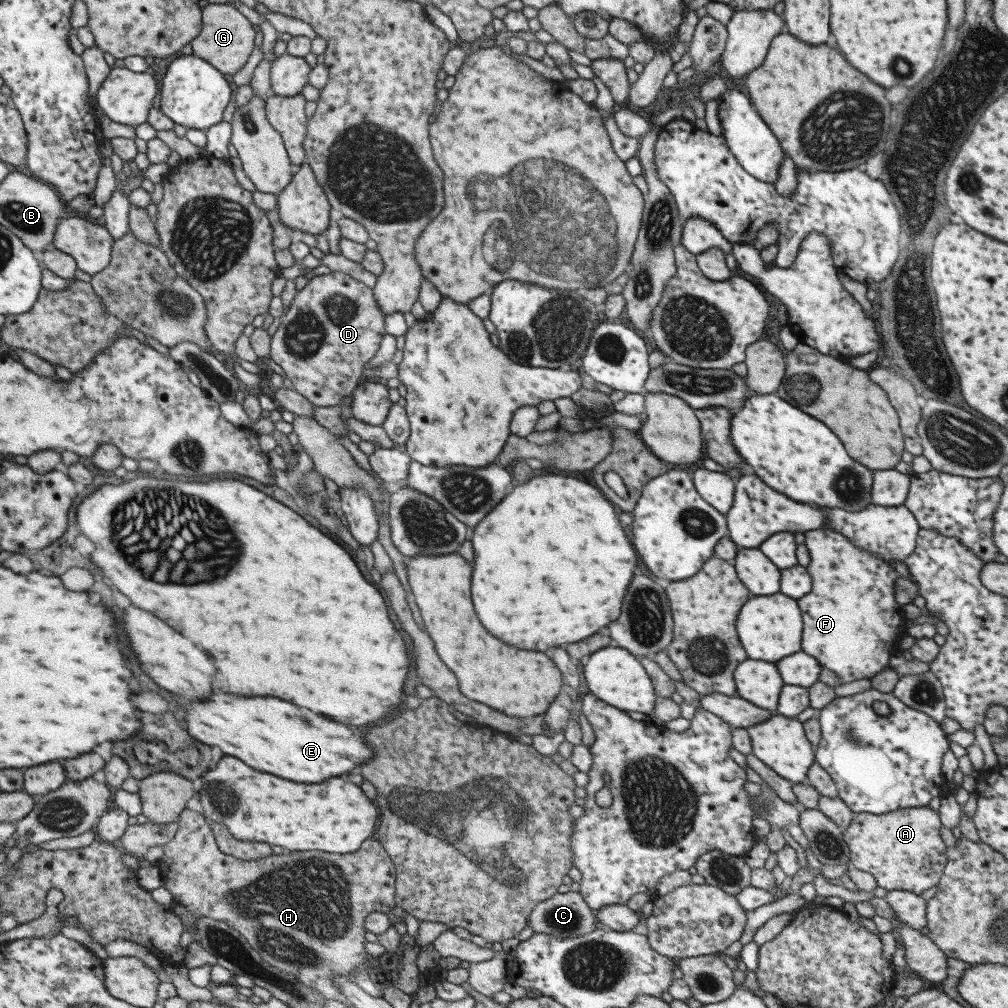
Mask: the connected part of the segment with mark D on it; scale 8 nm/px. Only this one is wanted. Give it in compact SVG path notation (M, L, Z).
M338 271L315 275L279 317L268 358L281 367L292 389L305 400L317 407L339 406L362 380L362 365L377 352L386 334L383 318L373 291L362 282Z

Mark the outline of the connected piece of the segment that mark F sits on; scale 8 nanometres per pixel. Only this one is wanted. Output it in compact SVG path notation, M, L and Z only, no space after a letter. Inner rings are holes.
M809 530L803 536L803 545L809 551L806 571L811 578L811 589L808 594L796 600L803 622L801 651L815 658L823 668L834 672L840 684L861 678L869 679L888 666L889 655L896 651L896 643L901 638L899 636L905 632L907 619L901 609L902 605L893 597L893 583L899 578L899 574L881 558L855 548L849 539L833 530Z

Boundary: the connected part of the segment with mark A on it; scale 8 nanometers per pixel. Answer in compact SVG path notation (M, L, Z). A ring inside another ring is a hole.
M927 805L876 815L867 811L856 813L842 830L849 851L847 864L871 874L885 890L908 890L919 895L937 884L947 860L946 846L940 837L941 827L939 815Z

